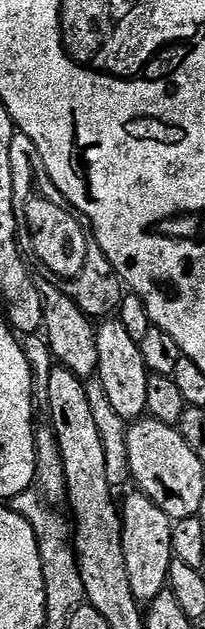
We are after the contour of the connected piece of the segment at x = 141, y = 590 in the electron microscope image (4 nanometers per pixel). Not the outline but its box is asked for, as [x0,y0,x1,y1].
[120,491,175,603]

